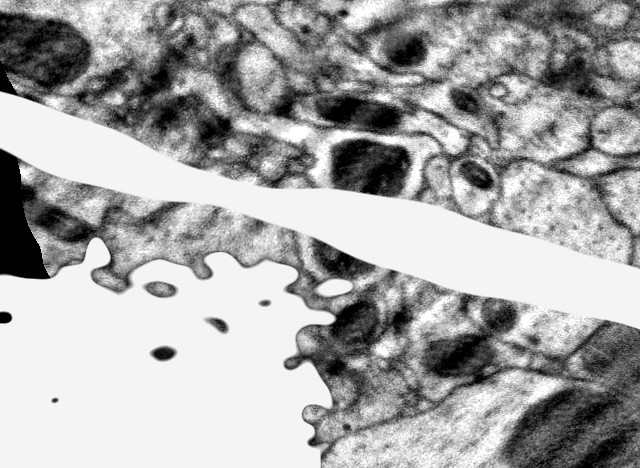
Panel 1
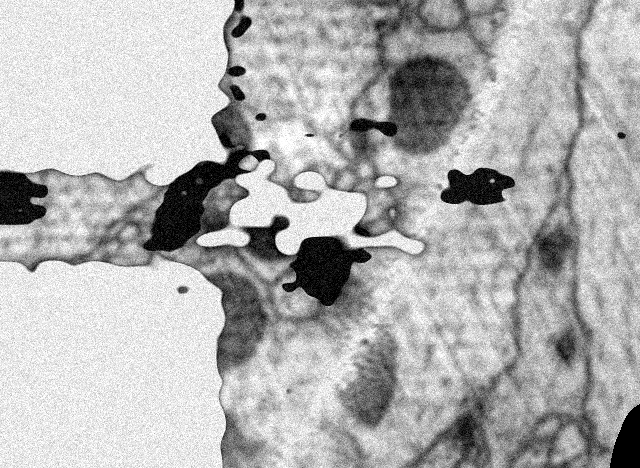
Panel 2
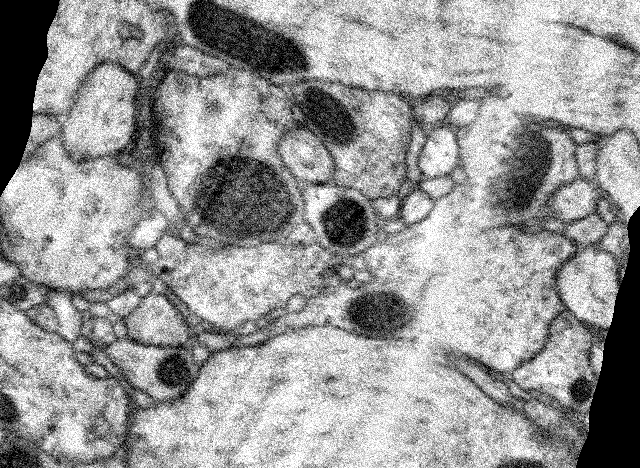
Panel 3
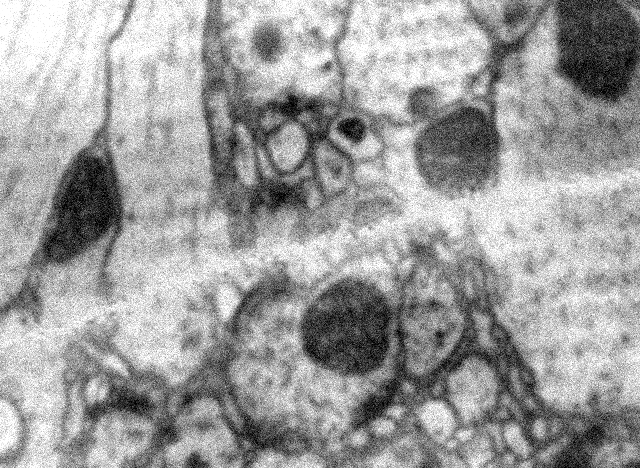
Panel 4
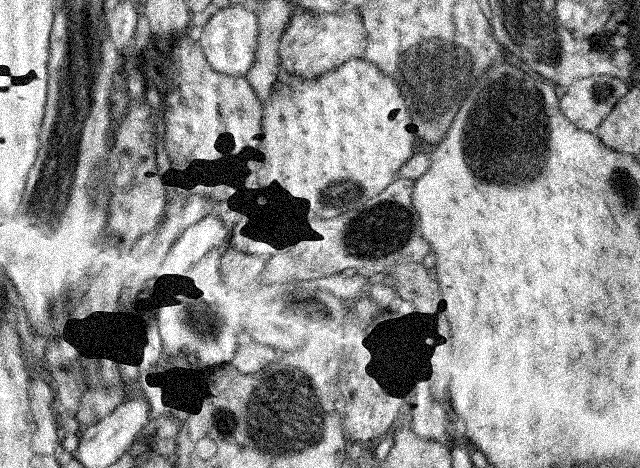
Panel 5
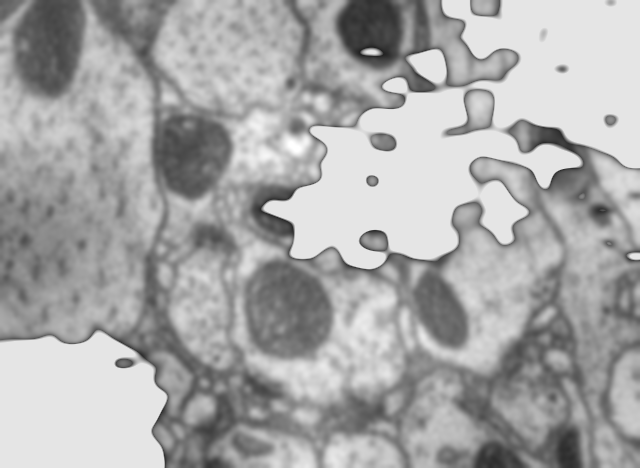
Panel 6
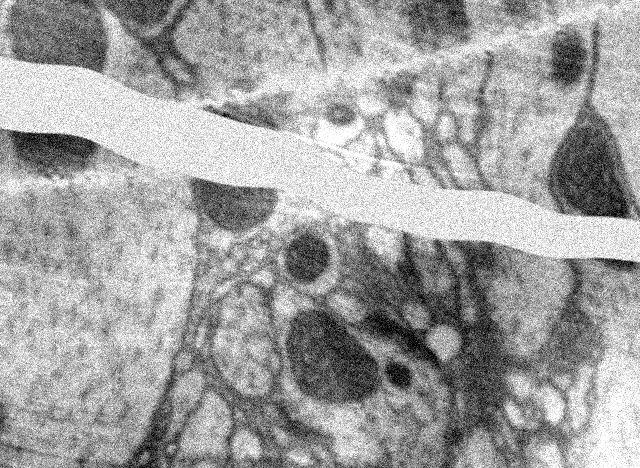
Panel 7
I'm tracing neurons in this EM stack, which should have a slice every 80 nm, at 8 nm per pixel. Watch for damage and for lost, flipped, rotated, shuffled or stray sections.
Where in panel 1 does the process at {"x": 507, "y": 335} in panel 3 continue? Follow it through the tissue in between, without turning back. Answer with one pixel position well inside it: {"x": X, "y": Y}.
{"x": 553, "y": 231}

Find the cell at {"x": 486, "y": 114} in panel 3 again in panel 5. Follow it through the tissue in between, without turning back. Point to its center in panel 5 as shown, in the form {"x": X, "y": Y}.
{"x": 212, "y": 124}

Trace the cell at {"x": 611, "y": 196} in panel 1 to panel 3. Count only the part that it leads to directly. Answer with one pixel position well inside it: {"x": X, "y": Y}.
{"x": 563, "y": 372}

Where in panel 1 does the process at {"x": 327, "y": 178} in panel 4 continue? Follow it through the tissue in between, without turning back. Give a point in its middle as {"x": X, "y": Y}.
{"x": 436, "y": 174}

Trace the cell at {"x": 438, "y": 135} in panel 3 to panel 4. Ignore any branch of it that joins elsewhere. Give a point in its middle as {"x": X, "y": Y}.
{"x": 288, "y": 146}

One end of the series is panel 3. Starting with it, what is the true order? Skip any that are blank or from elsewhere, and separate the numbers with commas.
3, 2, 6, 4, 7, 5, 1

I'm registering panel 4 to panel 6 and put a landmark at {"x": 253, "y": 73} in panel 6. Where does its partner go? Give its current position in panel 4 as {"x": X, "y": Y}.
{"x": 387, "y": 75}

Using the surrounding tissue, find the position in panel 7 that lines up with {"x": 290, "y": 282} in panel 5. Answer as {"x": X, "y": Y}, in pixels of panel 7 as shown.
{"x": 307, "y": 226}

